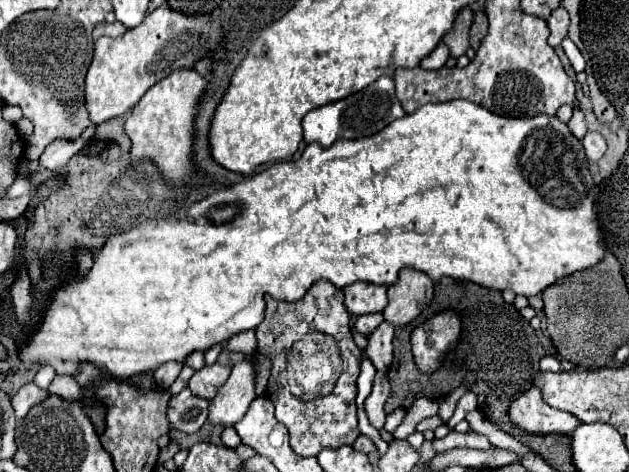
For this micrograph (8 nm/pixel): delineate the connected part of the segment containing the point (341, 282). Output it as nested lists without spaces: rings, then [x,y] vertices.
[[[449,100],[441,104],[421,106],[415,114],[405,114],[397,122],[391,122],[385,130],[359,140],[337,140],[327,150],[317,144],[307,144],[301,158],[295,162],[277,162],[267,170],[233,184],[227,190],[219,190],[209,198],[195,202],[189,208],[179,208],[173,214],[157,220],[147,220],[137,228],[111,236],[103,248],[95,250],[95,262],[85,278],[77,278],[57,290],[51,306],[45,312],[41,328],[35,332],[29,346],[19,350],[25,364],[51,364],[57,374],[73,374],[79,362],[93,362],[105,368],[117,380],[125,380],[133,374],[159,368],[163,362],[183,362],[193,350],[207,350],[213,344],[225,342],[229,336],[255,328],[265,310],[263,296],[271,294],[279,302],[297,302],[311,284],[319,280],[329,280],[337,288],[345,288],[357,280],[393,286],[399,280],[403,268],[417,268],[425,272],[431,280],[441,280],[445,276],[455,280],[475,282],[493,290],[513,290],[515,294],[533,296],[543,292],[547,286],[563,276],[577,270],[585,270],[603,258],[603,234],[595,218],[595,184],[591,172],[585,164],[585,152],[581,140],[577,140],[567,124],[559,122],[557,116],[533,116],[533,118],[501,118],[477,106],[469,100]]]

